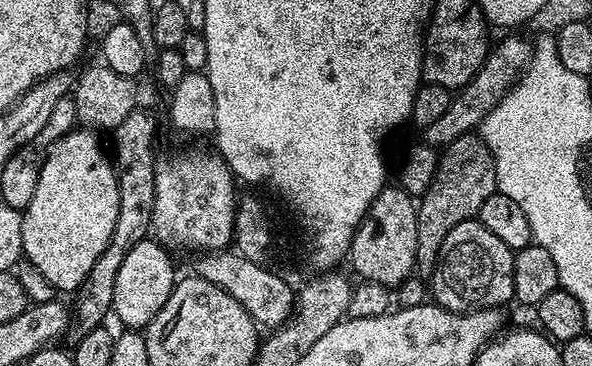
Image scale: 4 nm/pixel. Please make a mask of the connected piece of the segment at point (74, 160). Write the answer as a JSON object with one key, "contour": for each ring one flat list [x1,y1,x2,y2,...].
{"contour":[[75,127,53,145,46,153,36,195,20,217,25,260,31,261,58,291,79,289,104,247,108,247,112,227,116,227,118,180,98,137,89,128]]}

